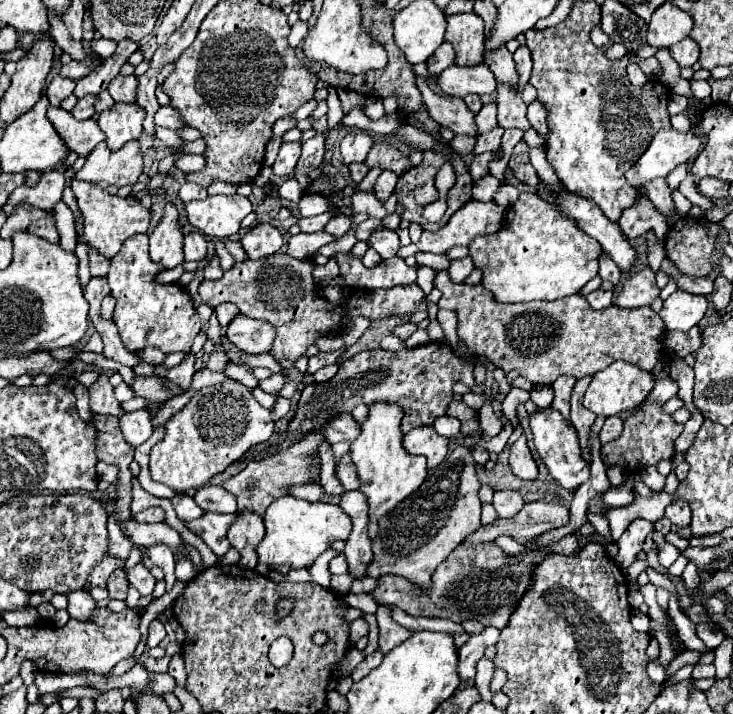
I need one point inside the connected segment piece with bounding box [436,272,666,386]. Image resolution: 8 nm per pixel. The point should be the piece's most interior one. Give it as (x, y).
(568, 338)

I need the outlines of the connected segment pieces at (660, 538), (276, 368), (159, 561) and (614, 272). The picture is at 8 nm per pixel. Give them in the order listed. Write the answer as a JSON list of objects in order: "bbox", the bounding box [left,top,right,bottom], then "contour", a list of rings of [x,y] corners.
[{"bbox":[653,531,680,569],"contour":[[[653,531],[653,540],[659,548],[658,560],[659,563],[668,569],[678,558],[680,551],[670,543],[666,543],[663,534]]]},{"bbox":[241,352,281,374],"contour":[[[242,352],[241,361],[244,364],[250,366],[251,368],[255,368],[255,367],[268,368],[274,374],[281,372],[280,365],[270,353],[249,355]]]},{"bbox":[146,546,176,592],"contour":[[[148,546],[146,554],[156,566],[160,566],[164,570],[164,574],[166,574],[166,578],[164,578],[166,580],[166,590],[170,592],[174,582],[176,582],[176,578],[174,578],[174,564],[176,562],[174,562],[172,550],[168,546]]]},{"bbox":[598,250,622,286],"contour":[[[602,250],[602,258],[600,258],[600,270],[598,270],[600,278],[610,280],[614,286],[618,286],[618,280],[622,278],[622,272],[618,270],[618,266],[612,262],[612,258],[608,258],[608,254]]]}]

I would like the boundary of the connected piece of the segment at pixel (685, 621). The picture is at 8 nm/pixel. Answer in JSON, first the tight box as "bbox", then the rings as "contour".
{"bbox":[670,598,714,653],"contour":[[[674,598],[670,600],[670,616],[674,618],[674,623],[677,627],[678,636],[684,643],[685,647],[690,650],[697,650],[701,653],[705,653],[707,651],[714,651],[708,649],[705,644],[700,640],[696,634],[695,625],[690,622],[687,616],[684,616],[680,610],[678,610],[678,606],[676,606],[676,602],[674,602]]]}

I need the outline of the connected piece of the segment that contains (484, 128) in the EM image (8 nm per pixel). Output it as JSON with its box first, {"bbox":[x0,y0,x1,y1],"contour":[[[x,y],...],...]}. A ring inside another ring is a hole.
{"bbox":[476,102,498,134],"contour":[[[494,102],[482,106],[482,110],[476,114],[476,124],[478,124],[478,132],[480,134],[490,132],[492,128],[498,126],[498,120],[496,120],[496,104]]]}

